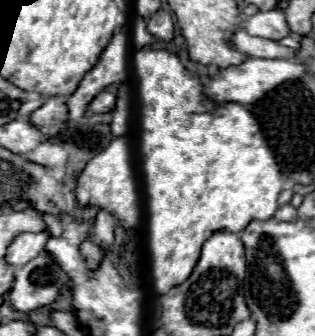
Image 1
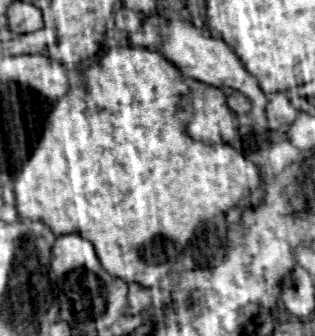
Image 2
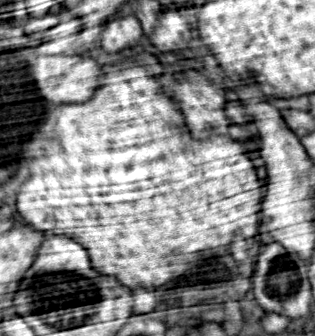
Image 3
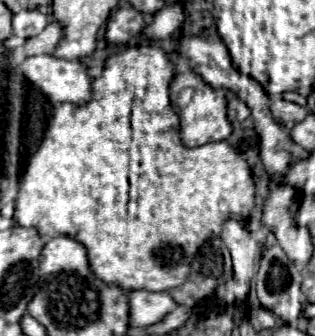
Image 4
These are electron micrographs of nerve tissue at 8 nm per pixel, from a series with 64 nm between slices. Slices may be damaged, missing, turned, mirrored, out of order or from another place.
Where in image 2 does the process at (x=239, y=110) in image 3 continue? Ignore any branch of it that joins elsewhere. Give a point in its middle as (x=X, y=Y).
(x=241, y=105)

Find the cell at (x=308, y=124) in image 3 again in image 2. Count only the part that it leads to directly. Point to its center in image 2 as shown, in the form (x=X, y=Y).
(x=280, y=113)

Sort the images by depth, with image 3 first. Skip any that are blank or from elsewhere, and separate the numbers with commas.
3, 4, 1, 2

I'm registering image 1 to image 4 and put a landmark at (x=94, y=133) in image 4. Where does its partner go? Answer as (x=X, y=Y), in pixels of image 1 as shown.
(x=197, y=137)

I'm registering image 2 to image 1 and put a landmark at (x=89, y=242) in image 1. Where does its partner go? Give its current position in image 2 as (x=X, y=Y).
(x=249, y=240)

